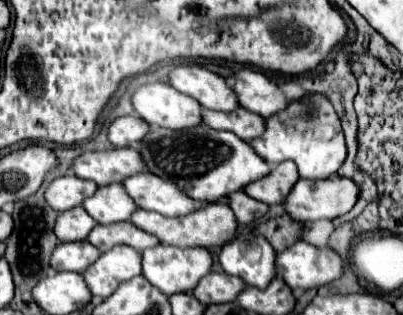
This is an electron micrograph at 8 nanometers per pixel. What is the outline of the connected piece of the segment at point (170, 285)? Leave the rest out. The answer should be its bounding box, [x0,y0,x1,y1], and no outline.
[142,244,212,296]

